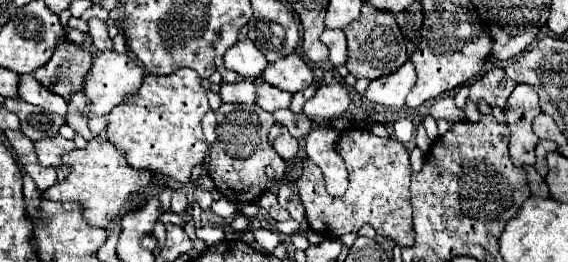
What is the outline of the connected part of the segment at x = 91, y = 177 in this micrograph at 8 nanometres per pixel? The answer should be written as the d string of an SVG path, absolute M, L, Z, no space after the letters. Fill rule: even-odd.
M93 138L87 142L87 148L73 150L69 154L61 156L63 164L71 168L69 176L61 182L55 182L49 190L45 190L43 198L53 202L77 202L81 204L83 218L89 222L89 226L105 228L121 210L121 204L133 194L141 192L143 186L151 184L151 172L149 170L135 170L129 168L125 158L117 152L117 148L111 146L111 142Z

